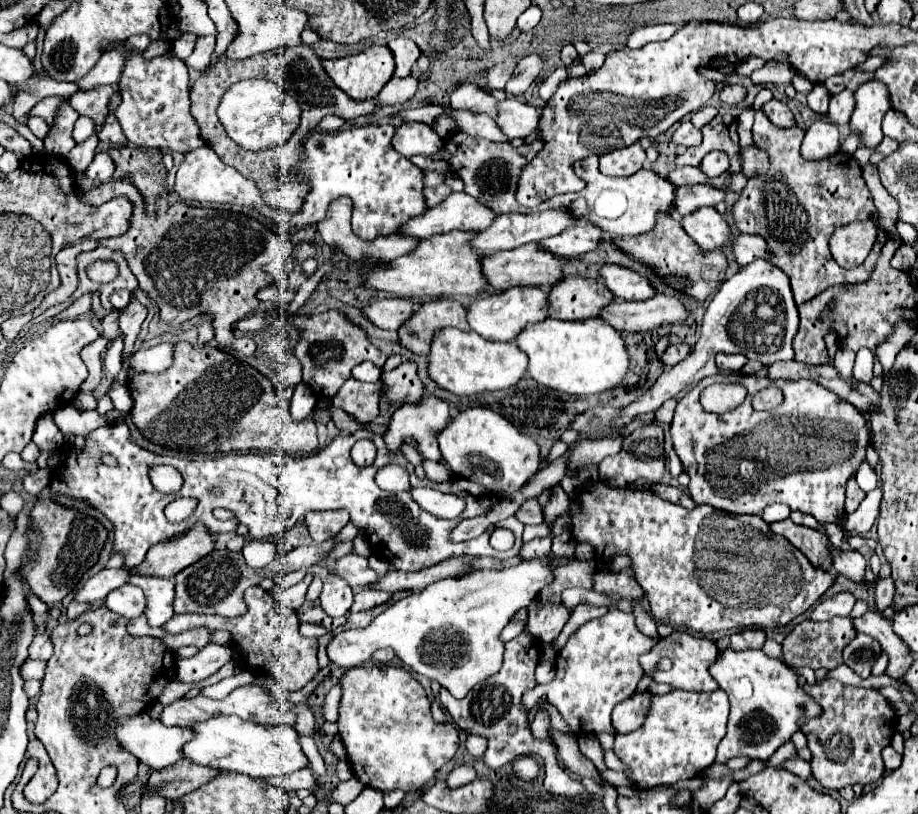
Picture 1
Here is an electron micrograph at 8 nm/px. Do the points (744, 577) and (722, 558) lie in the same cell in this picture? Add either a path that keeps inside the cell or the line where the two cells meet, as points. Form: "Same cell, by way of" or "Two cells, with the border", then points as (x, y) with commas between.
Same cell, by way of (736, 564)

